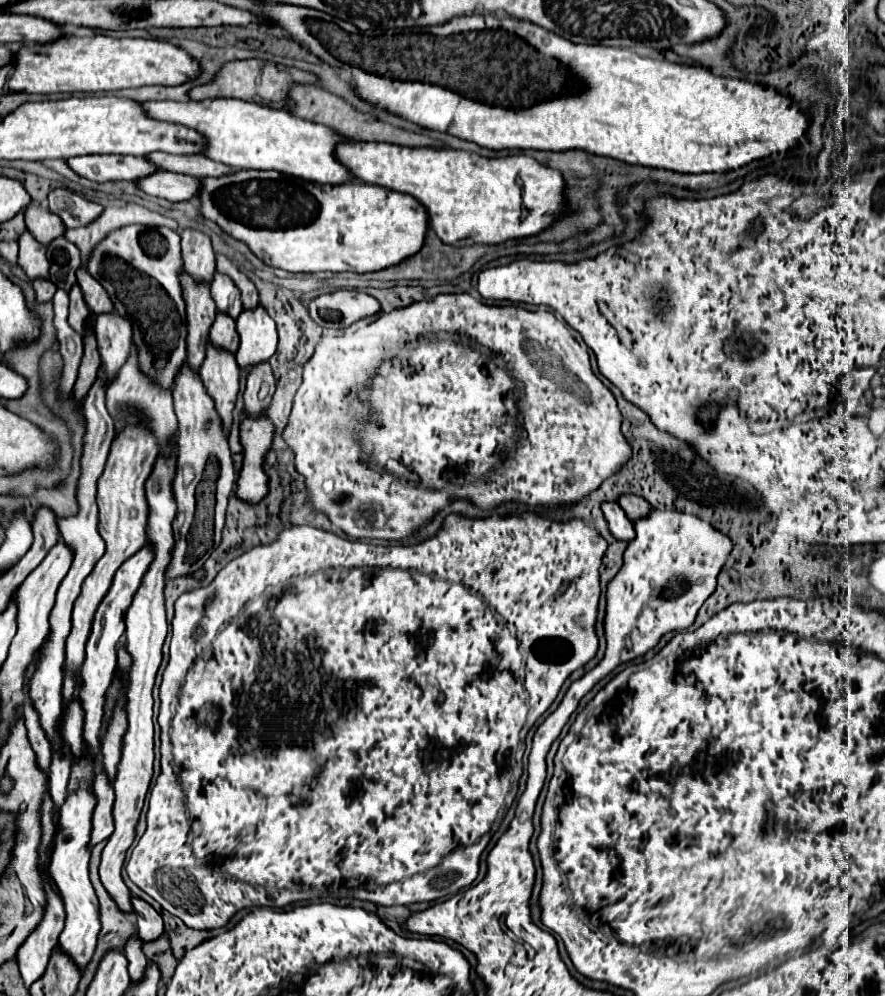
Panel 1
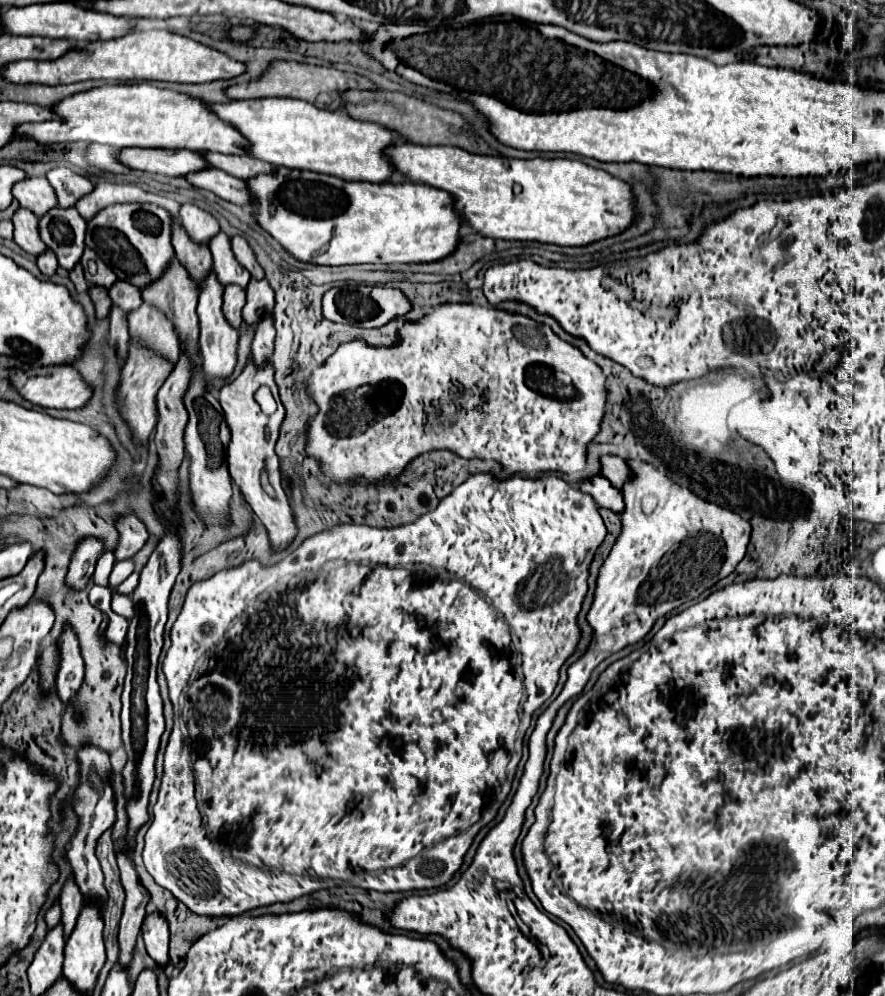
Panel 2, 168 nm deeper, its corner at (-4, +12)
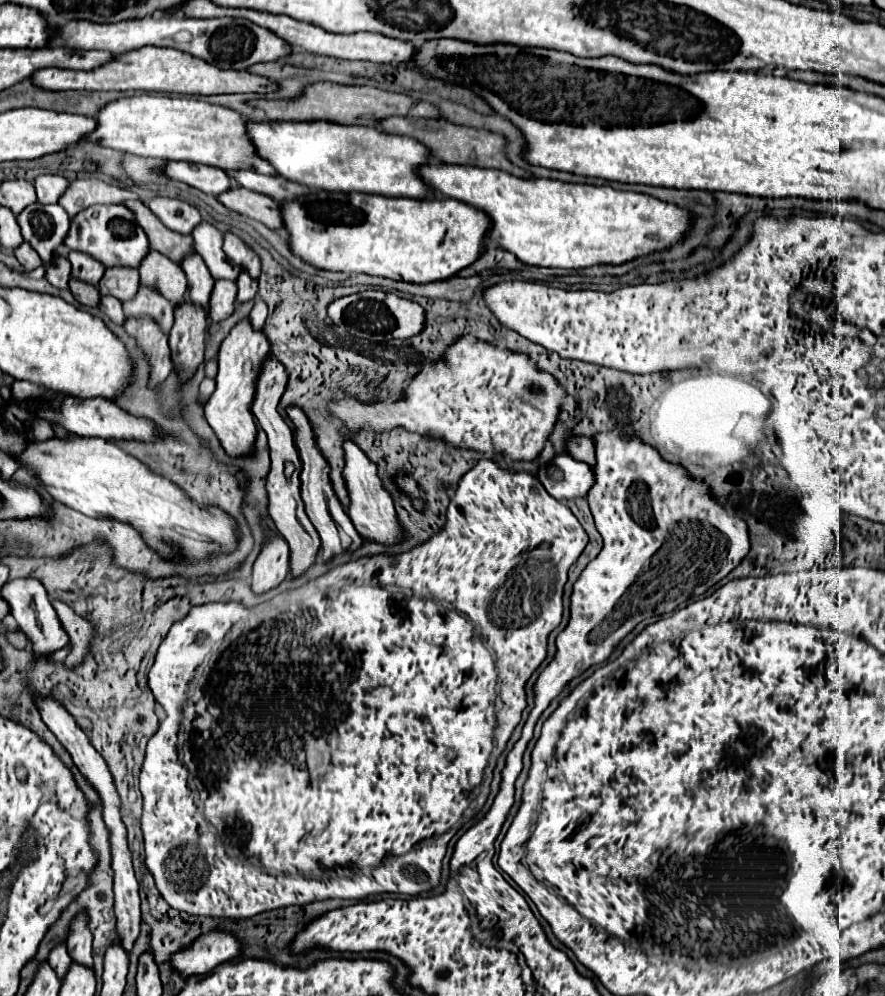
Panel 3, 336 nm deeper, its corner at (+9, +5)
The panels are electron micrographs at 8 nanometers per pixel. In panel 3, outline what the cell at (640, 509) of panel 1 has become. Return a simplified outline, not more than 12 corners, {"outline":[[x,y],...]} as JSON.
{"outline":[[586,437],[568,441],[568,453],[594,467],[594,443]]}

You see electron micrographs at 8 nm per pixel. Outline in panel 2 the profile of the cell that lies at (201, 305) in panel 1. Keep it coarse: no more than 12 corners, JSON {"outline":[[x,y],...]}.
{"outline":[[171,216],[177,260],[199,284],[211,272],[207,244],[197,244]]}

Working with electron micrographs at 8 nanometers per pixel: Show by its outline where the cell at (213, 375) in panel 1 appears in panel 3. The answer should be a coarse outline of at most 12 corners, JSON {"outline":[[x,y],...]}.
{"outline":[[198,253],[184,259],[188,301],[208,311],[214,279]]}

